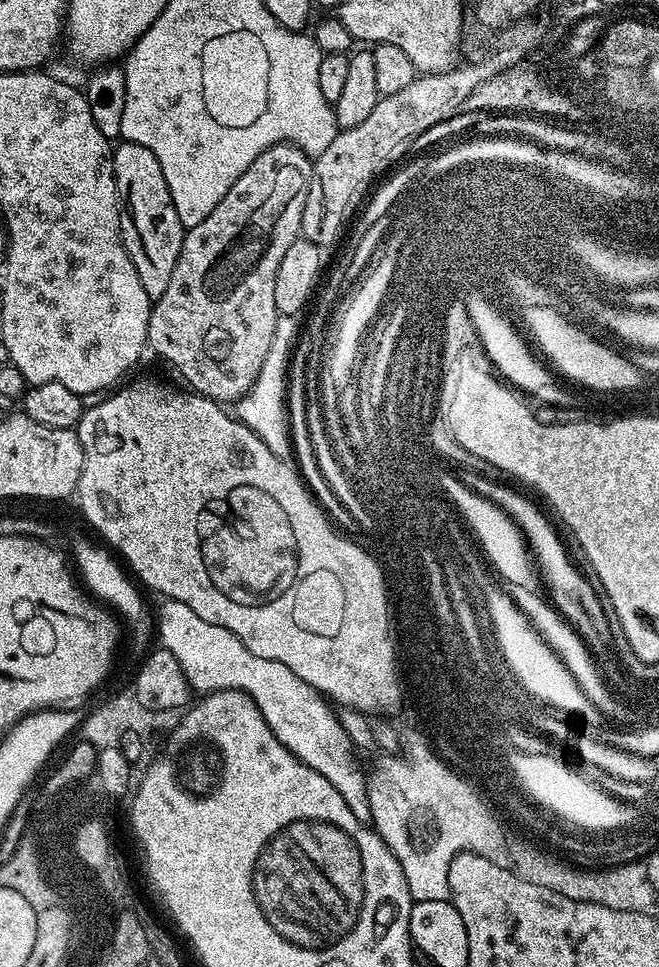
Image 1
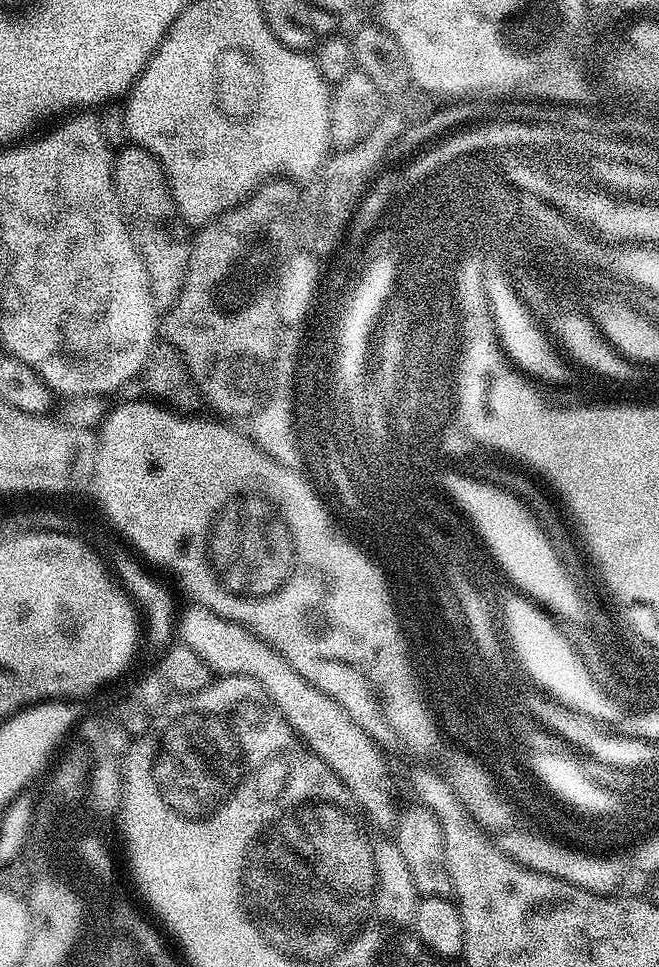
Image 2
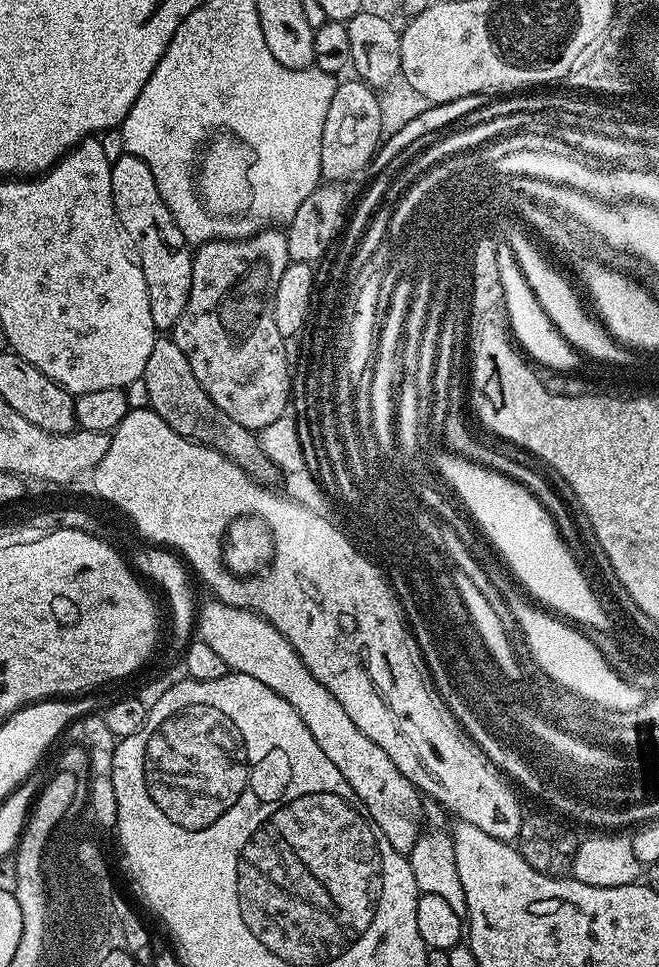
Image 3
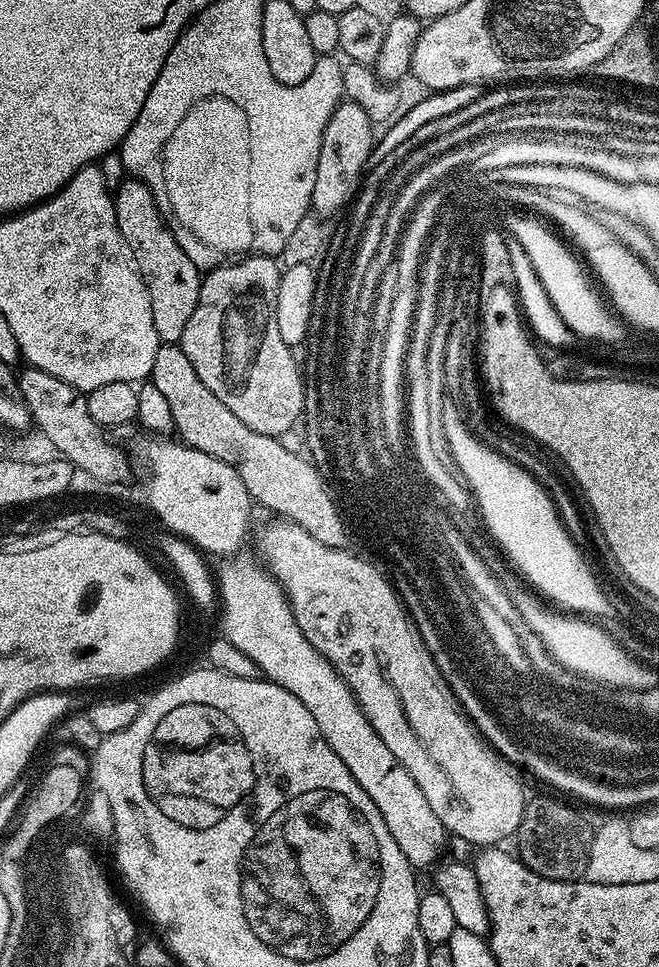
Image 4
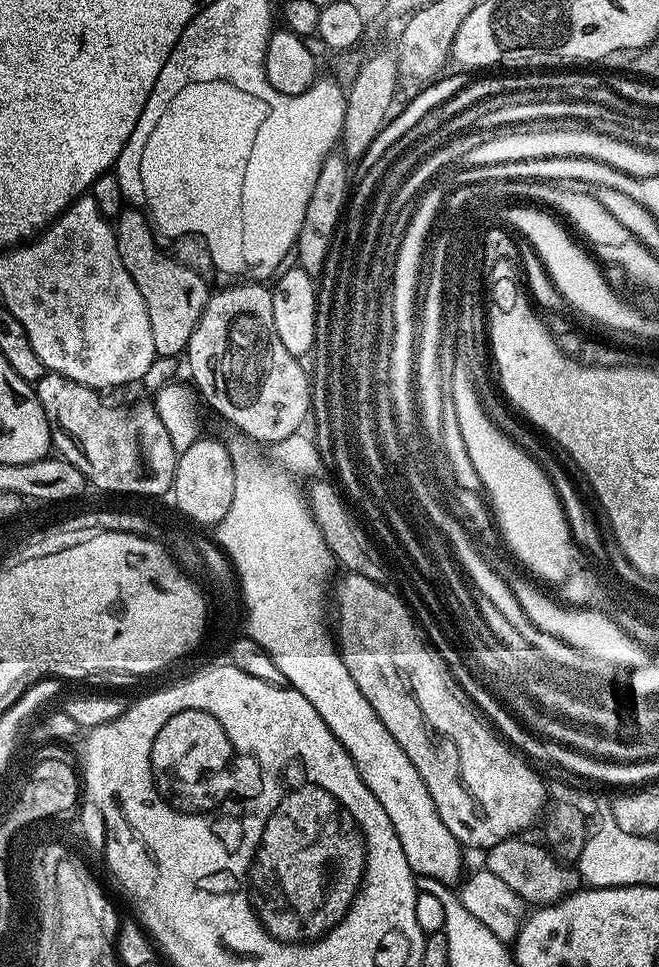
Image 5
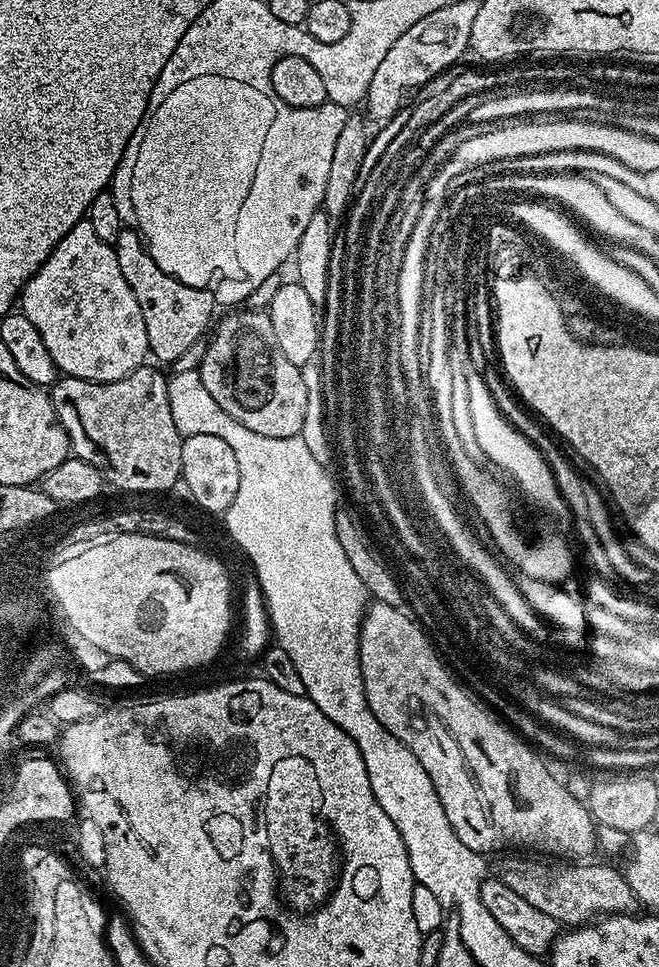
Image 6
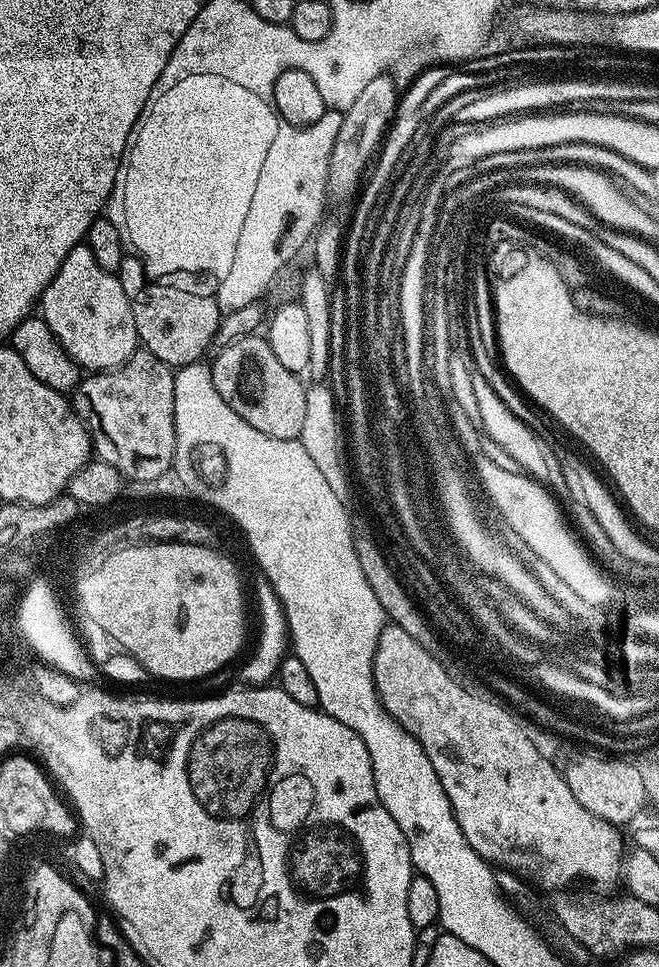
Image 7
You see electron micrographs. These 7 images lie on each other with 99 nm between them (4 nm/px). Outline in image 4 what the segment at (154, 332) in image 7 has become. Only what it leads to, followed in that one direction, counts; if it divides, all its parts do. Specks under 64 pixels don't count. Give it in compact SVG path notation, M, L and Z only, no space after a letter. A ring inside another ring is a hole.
M135 178L125 179L124 183L115 189L114 199L116 201L118 230L122 230L122 238L129 250L132 251L132 262L135 264L140 277L144 279L144 285L150 294L150 310L154 310L154 330L158 330L158 338L161 342L177 343L186 330L186 322L190 322L190 314L194 314L194 310L198 306L202 272L196 268L194 262L186 256L175 240L174 234L160 214L154 194L143 181Z

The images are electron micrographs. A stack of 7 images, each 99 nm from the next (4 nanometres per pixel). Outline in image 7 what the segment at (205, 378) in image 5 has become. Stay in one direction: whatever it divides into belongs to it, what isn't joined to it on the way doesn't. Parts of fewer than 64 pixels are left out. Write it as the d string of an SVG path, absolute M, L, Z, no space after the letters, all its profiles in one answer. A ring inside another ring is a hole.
M240 336L237 340L232 340L216 356L216 361L211 361L212 381L214 390L222 394L222 402L238 414L254 430L262 430L270 438L282 438L283 440L295 440L302 434L302 422L305 421L307 394L305 392L306 384L300 380L301 377L295 372L286 370L282 362L278 362L274 350L270 350L267 339L260 336Z

